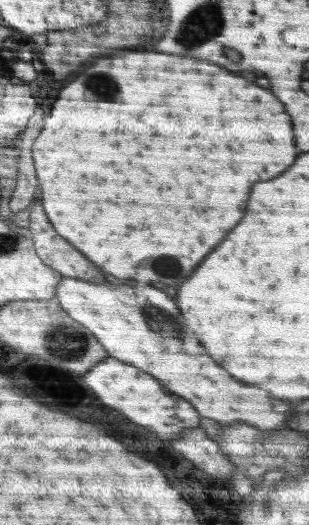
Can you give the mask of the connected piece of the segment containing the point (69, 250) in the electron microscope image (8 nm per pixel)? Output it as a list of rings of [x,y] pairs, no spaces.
[[[36,202],[36,206],[34,206],[28,232],[37,244],[39,255],[51,268],[56,269],[66,277],[90,282],[107,282],[97,266],[94,266],[74,246],[70,246],[64,238],[60,238],[54,232],[54,224],[50,222],[42,202]]]

